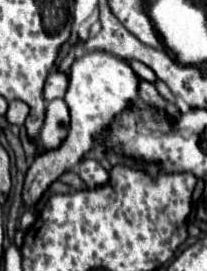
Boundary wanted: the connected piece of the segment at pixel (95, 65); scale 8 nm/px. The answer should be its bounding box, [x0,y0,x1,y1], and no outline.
[21,51,141,207]

